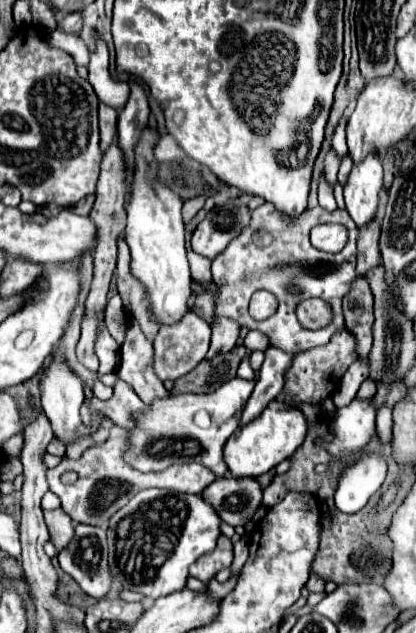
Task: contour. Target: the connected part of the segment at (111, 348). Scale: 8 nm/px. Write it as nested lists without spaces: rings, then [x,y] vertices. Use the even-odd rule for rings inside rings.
[[[101,314],[101,334],[97,336],[97,342],[95,342],[95,354],[97,354],[99,362],[101,362],[99,374],[113,372],[119,366],[119,344],[107,332],[103,318],[105,318],[105,314]]]

